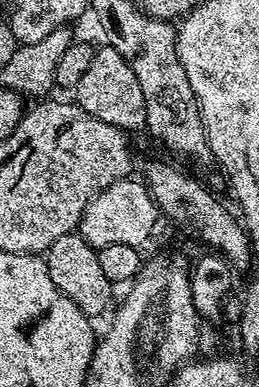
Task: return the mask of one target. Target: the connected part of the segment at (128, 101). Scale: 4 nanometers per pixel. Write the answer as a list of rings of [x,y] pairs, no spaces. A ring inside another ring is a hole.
[[[104,44],[101,47],[96,50],[94,60],[90,60],[90,69],[82,75],[82,81],[76,86],[74,101],[77,106],[90,112],[90,116],[102,120],[102,124],[110,124],[125,132],[143,131],[146,100],[142,100],[142,87],[138,85],[130,64],[126,64],[126,60],[122,60],[112,46]]]

